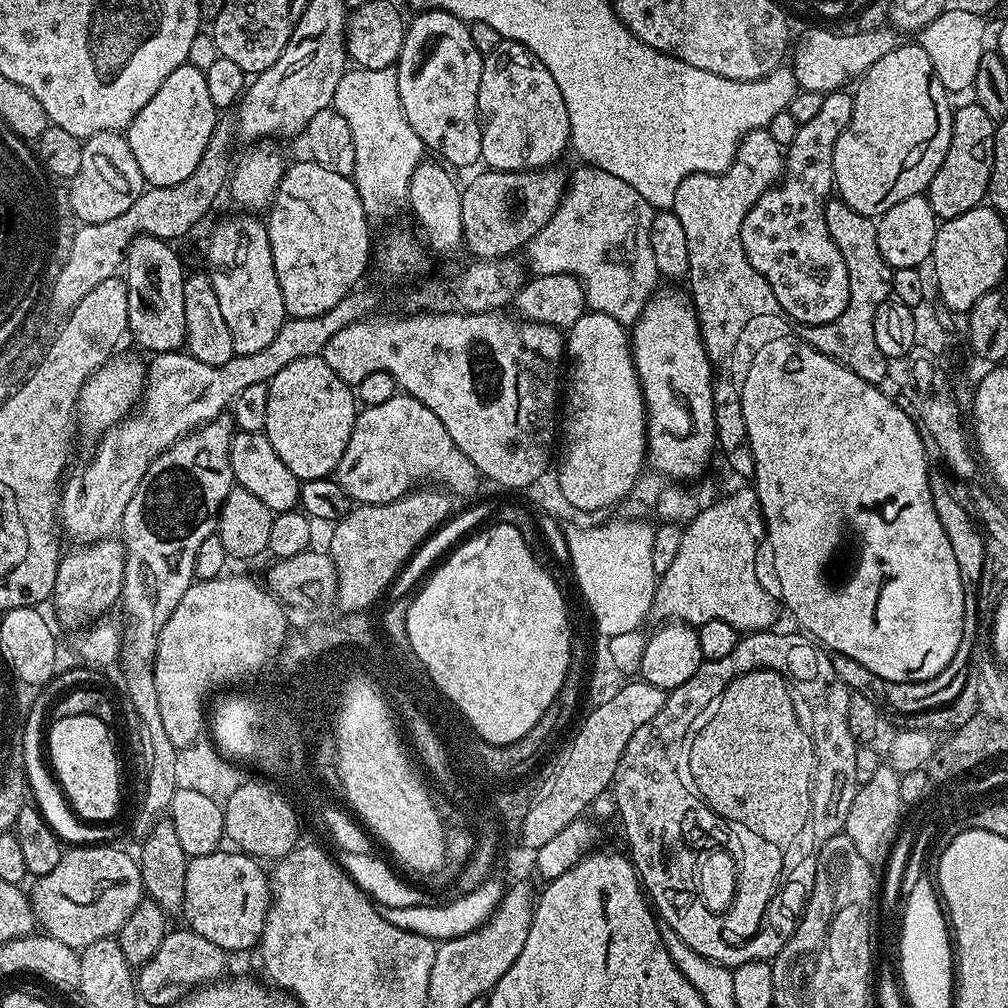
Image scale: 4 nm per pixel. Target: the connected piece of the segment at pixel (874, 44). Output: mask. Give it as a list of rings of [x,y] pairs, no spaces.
[[[887,25],[876,30],[851,32],[852,34],[840,34],[824,28],[808,28],[799,36],[797,42],[795,39],[790,67],[801,91],[825,94],[839,91],[847,85],[845,83],[848,80],[862,76],[865,70],[878,62],[883,55],[890,54],[891,50],[896,49],[902,42],[899,31]]]

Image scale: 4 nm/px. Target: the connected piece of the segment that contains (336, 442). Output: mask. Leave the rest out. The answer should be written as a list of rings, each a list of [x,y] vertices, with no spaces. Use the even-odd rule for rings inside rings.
[[[323,355],[310,358],[298,358],[298,362],[290,362],[290,366],[278,370],[274,378],[269,380],[268,397],[266,398],[265,438],[274,446],[274,454],[286,462],[298,479],[302,482],[314,478],[328,478],[335,473],[338,462],[342,462],[342,454],[346,450],[346,442],[350,442],[350,434],[354,430],[354,422],[358,415],[358,397],[353,389],[330,366],[326,366]]]

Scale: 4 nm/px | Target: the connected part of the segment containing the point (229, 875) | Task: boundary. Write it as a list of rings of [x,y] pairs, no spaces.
[[[217,850],[189,859],[186,866],[186,894],[182,913],[183,919],[188,919],[185,920],[187,927],[202,934],[202,938],[214,942],[214,946],[218,946],[225,954],[244,952],[247,948],[255,949],[259,945],[270,903],[270,880],[266,872],[256,865],[259,863],[253,857],[239,850],[231,851]]]

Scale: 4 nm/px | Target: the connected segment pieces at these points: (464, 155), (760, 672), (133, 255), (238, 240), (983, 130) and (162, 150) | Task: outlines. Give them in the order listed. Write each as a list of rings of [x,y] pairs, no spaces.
[[[422,12],[407,21],[402,54],[395,62],[398,98],[402,98],[406,122],[414,126],[414,134],[422,138],[425,149],[437,152],[436,156],[453,169],[481,163],[478,86],[483,65],[484,56],[470,38],[469,25],[454,14]]]
[[[759,668],[753,672],[747,672],[741,676],[736,676],[724,688],[722,698],[716,703],[716,708],[712,711],[712,716],[696,733],[690,751],[687,753],[690,758],[690,767],[694,773],[695,780],[699,781],[699,788],[703,789],[703,799],[718,814],[722,814],[727,820],[733,820],[741,829],[753,832],[756,836],[761,836],[768,844],[780,844],[787,846],[799,837],[800,833],[808,826],[808,815],[812,809],[812,786],[816,769],[816,748],[812,745],[811,731],[806,727],[801,713],[798,711],[797,701],[794,693],[788,686],[787,680],[779,672],[769,668]]]
[[[136,236],[122,265],[124,284],[129,290],[129,337],[150,354],[179,351],[185,345],[186,269],[172,248],[175,247],[169,241],[156,236]]]
[[[255,215],[228,216],[216,224],[212,237],[208,240],[208,268],[206,275],[214,286],[214,294],[218,294],[218,307],[222,309],[222,318],[226,318],[226,326],[230,326],[230,342],[234,342],[234,353],[237,356],[255,354],[270,346],[278,330],[282,330],[286,313],[282,302],[282,290],[278,286],[278,274],[274,274],[274,258],[270,250],[268,225],[263,219],[255,220]]]
[[[975,102],[964,104],[953,111],[950,146],[926,193],[937,221],[958,218],[958,214],[966,214],[966,210],[974,210],[985,203],[990,174],[994,170],[996,125],[997,121],[992,120],[990,114],[986,114],[986,110],[982,110],[982,106]]]
[[[189,64],[178,66],[162,86],[158,94],[138,110],[132,123],[126,129],[130,150],[138,161],[138,170],[142,170],[145,185],[154,188],[174,186],[190,178],[202,162],[206,142],[218,123],[218,110],[210,102],[210,90],[206,87],[204,72]]]

